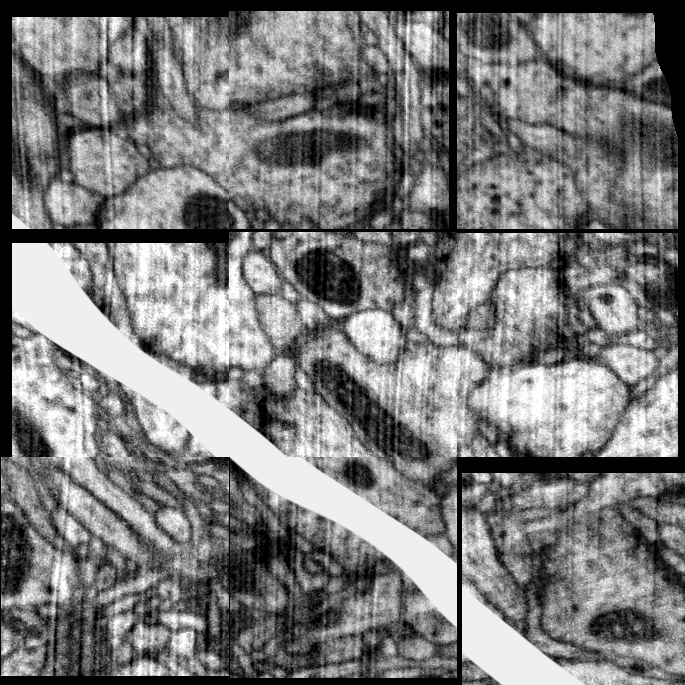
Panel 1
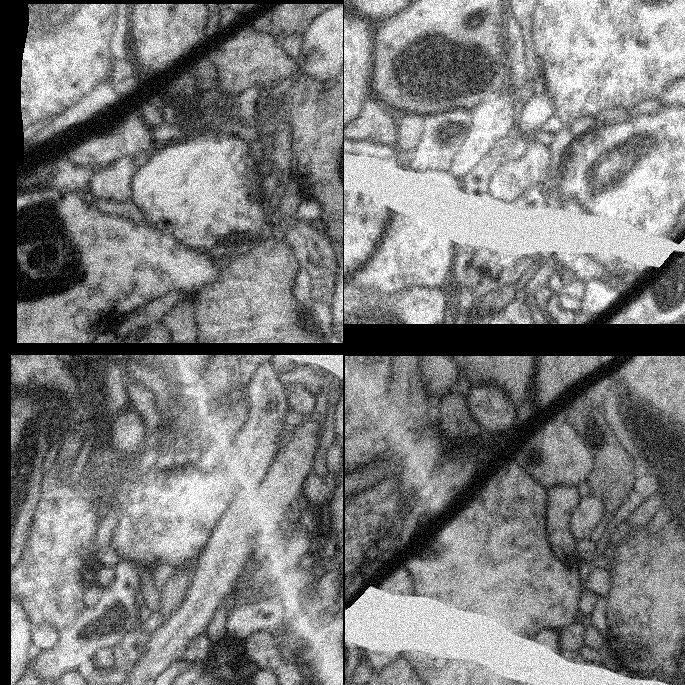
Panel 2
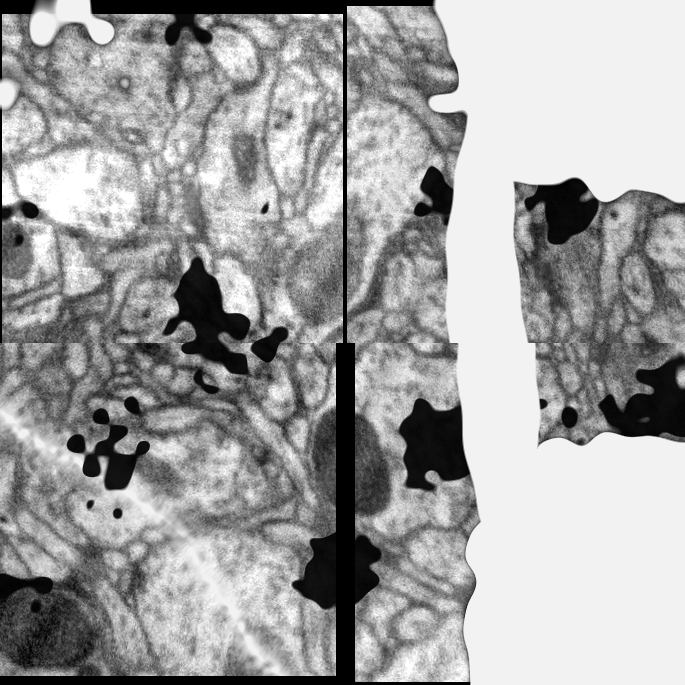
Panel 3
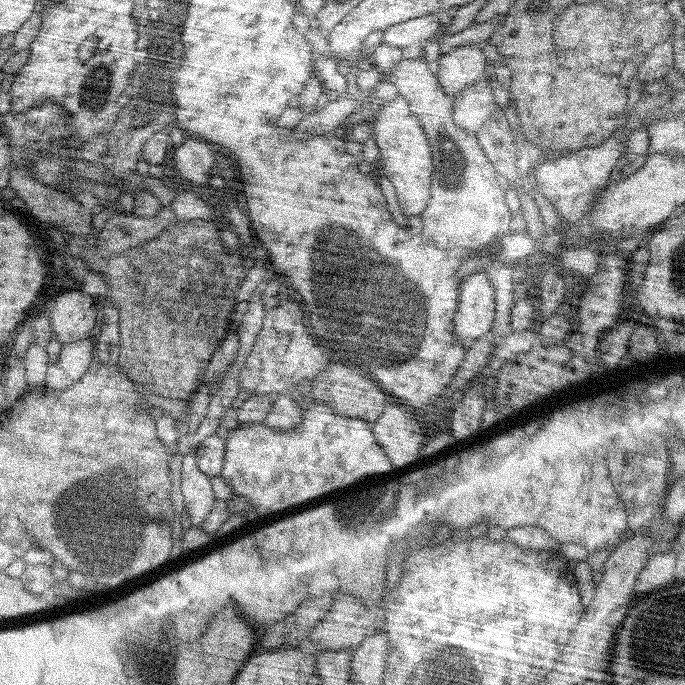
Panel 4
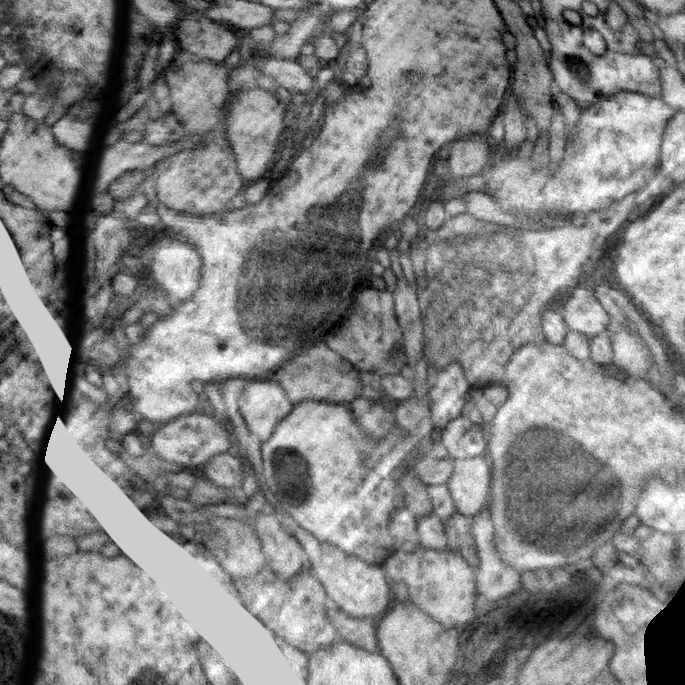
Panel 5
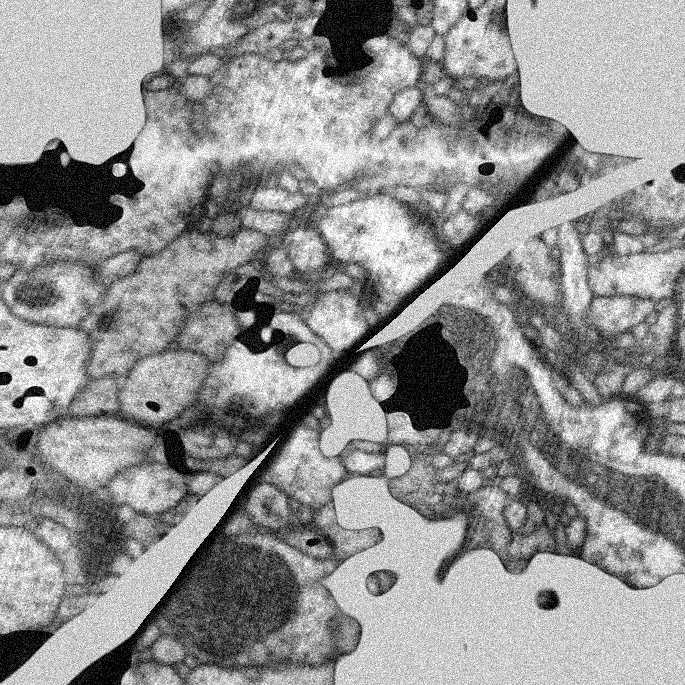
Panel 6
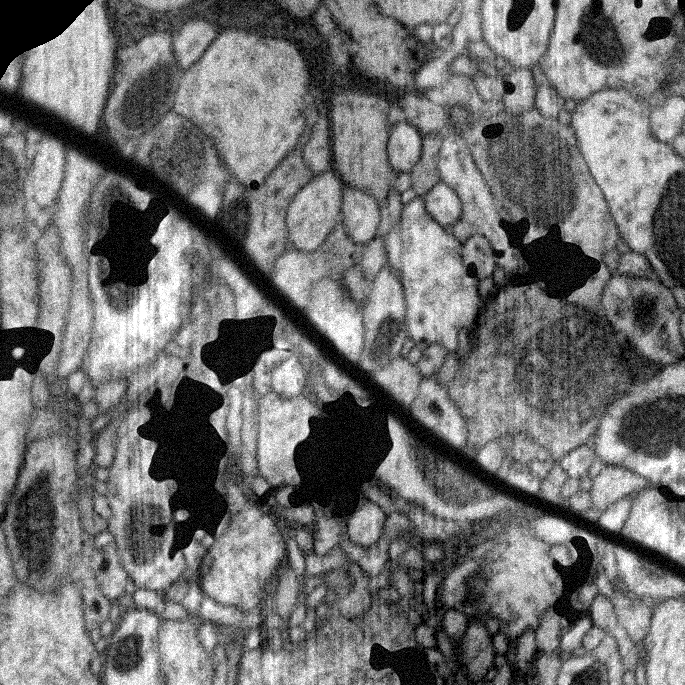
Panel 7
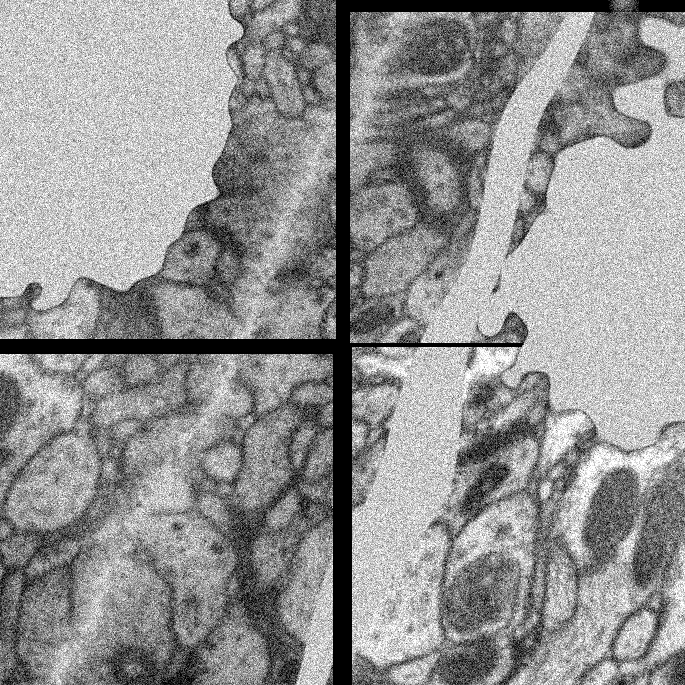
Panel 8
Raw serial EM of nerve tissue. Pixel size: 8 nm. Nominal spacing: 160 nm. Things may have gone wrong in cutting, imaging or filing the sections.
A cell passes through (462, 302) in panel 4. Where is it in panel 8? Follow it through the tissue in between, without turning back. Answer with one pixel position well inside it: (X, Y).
(539, 173)

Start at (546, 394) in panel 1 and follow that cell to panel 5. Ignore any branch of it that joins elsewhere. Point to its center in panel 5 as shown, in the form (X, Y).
(29, 159)

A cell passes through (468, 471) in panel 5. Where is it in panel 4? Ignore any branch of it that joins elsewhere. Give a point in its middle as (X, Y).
(198, 499)

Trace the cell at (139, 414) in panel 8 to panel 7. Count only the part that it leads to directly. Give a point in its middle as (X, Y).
(519, 95)

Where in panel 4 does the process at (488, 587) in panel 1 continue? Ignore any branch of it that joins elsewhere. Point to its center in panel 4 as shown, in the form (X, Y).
(461, 67)

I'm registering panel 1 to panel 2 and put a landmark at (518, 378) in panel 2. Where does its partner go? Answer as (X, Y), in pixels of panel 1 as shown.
(75, 93)

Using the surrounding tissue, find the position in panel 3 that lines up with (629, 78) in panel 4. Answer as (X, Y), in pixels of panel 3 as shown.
(44, 62)

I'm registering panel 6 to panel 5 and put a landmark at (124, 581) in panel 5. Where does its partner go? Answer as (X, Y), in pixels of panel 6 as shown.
(172, 207)

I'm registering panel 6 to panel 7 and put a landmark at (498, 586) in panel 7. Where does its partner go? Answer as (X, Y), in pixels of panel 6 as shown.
(597, 341)

